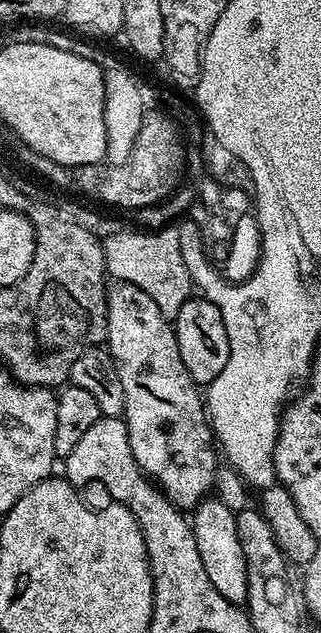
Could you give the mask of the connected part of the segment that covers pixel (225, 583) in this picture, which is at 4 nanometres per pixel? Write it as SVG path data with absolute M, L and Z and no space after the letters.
M217 495L207 496L198 502L192 513L194 538L200 551L200 563L204 563L204 572L212 579L212 587L224 595L232 604L245 606L248 595L248 575L244 563L244 551L240 548L240 539L236 535L236 513L229 510Z

